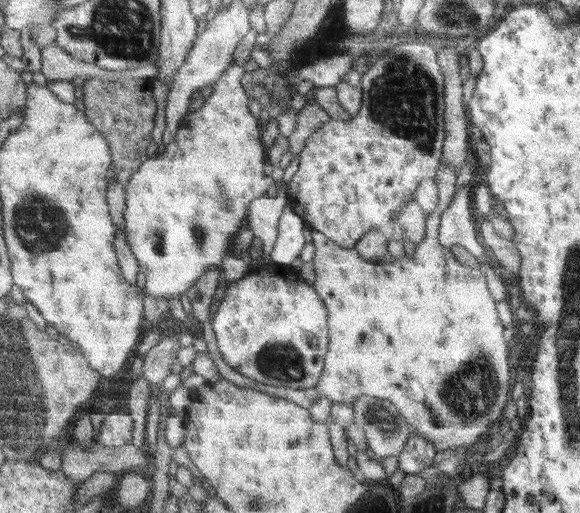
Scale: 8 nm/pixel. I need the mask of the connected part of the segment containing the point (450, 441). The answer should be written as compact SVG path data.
M439 204L430 214L428 223L431 230L427 238L417 245L417 252L413 255L400 254L392 264L368 261L356 248L342 247L336 240L330 239L325 233L312 230L313 242L317 247L314 261L316 269L315 288L326 302L329 310L329 326L331 327L331 353L327 355L327 367L320 380L318 392L329 397L334 403L346 403L354 407L364 395L372 395L378 399L390 400L398 406L407 422L415 427L416 432L425 435L435 443L438 451L448 451L462 446L476 445L490 434L494 423L504 417L506 405L512 395L512 367L510 367L510 345L506 339L506 325L502 323L498 309L499 302L494 299L488 287L488 277L485 268L473 268L462 263L454 251L448 249L440 237L440 226L443 222L445 209Z

